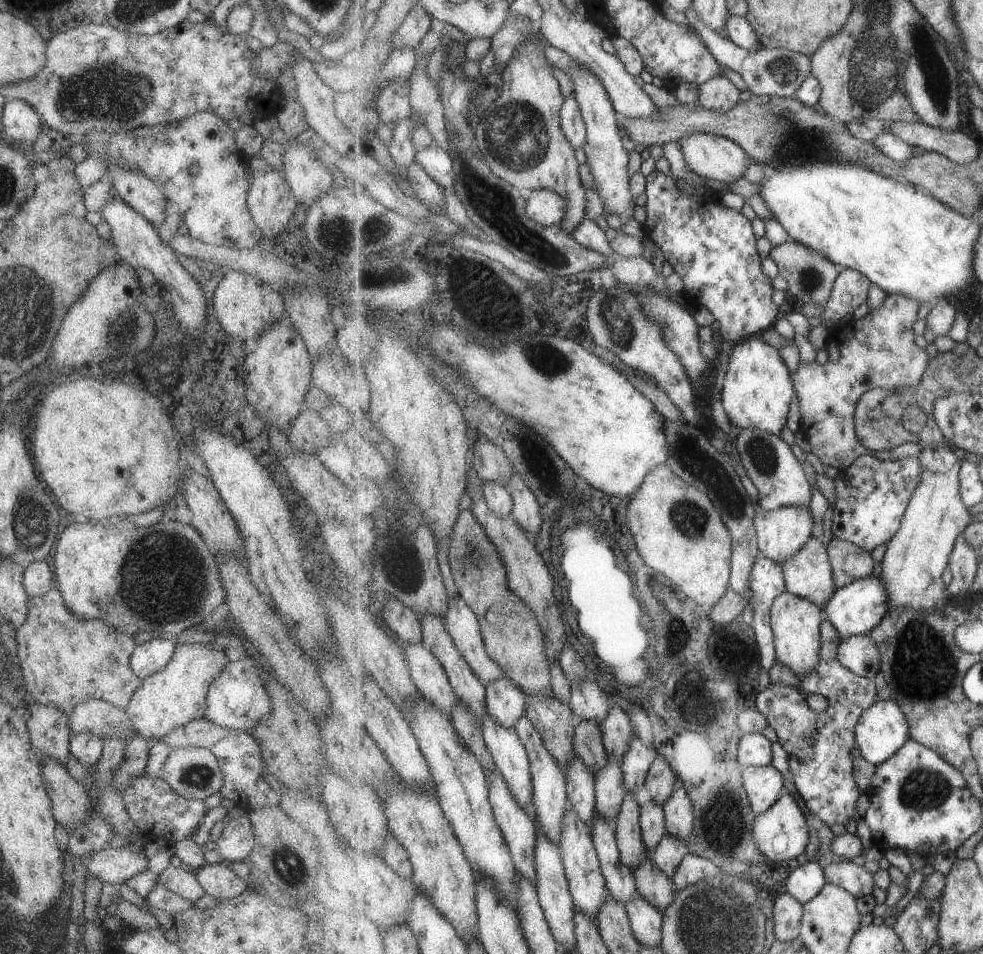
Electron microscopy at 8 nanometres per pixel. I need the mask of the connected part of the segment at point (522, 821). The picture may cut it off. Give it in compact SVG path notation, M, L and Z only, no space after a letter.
M495 768L493 772L486 772L486 778L489 786L489 800L491 800L492 803L497 824L499 824L501 832L503 832L505 840L508 842L514 862L516 863L516 868L525 878L533 880L535 886L537 886L539 878L537 878L537 866L535 866L535 844L537 844L535 822L531 819L531 816L527 814L527 811L519 806L517 798L513 798L511 788L509 788L507 780L503 778L503 774L501 774L498 768Z

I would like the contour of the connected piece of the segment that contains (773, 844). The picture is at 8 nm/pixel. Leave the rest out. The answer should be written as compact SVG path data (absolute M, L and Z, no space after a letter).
M783 793L782 797L768 811L756 814L753 832L755 832L759 848L775 862L783 862L783 860L801 856L809 844L809 826L807 826L805 814L799 808L797 800L786 793Z

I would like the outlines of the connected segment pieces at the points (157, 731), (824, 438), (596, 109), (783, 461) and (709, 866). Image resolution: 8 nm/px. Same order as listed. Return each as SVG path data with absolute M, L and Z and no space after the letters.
M207 643L176 644L169 662L155 674L144 678L124 708L137 734L147 740L163 738L170 730L204 717L206 692L213 678L229 662L223 650Z
M905 294L886 295L879 308L871 308L863 318L851 319L831 330L825 343L831 360L825 366L816 361L801 362L792 372L800 403L798 437L825 467L832 466L841 471L853 466L861 456L896 461L922 453L922 448L915 443L875 452L861 442L856 431L856 408L868 390L883 387L895 392L897 388L919 384L924 377L930 358L915 342L913 332L913 326L919 320L920 305L921 302L913 298L905 298Z
M545 45L543 54L549 58L549 63L562 70L573 82L573 96L581 105L582 115L585 119L588 139L583 149L588 158L589 167L594 175L595 191L603 201L604 210L615 216L625 216L627 212L635 210L635 202L631 186L631 174L629 174L629 152L625 148L622 129L619 126L619 113L615 110L613 101L605 90L603 82L587 68L583 68L575 58L571 58L567 52Z
M739 430L734 434L739 458L746 469L746 474L758 489L759 508L774 511L785 506L801 506L809 508L813 500L811 482L803 470L803 463L797 460L791 446L783 442L778 434L769 434L765 430Z
M687 854L681 866L677 867L677 874L673 876L677 890L685 890L687 886L697 884L704 880L711 880L715 876L723 876L723 869L712 860L697 856L696 854Z

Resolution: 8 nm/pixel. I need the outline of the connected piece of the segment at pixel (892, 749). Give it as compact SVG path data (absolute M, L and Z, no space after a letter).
M881 699L868 708L857 723L857 744L864 759L875 767L897 754L910 739L908 718L900 703L893 699Z

